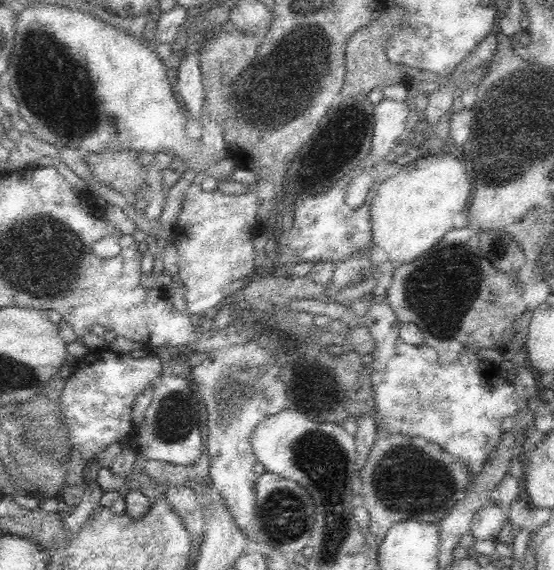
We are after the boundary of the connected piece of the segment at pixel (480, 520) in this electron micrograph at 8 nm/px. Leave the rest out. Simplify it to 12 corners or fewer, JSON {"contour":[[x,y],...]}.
{"contour":[[490,501],[474,514],[470,534],[496,541],[509,513]]}

